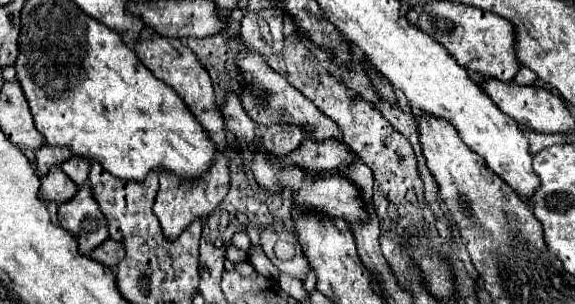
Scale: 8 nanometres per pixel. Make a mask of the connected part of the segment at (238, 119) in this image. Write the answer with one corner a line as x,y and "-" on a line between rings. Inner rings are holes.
229,91
225,97
225,105
221,107
221,115
225,121
225,131
239,139
241,147
249,147
255,141
255,123
243,111
241,101
235,91

